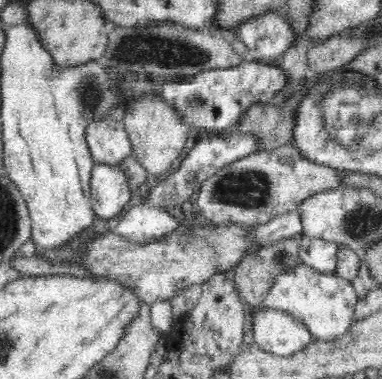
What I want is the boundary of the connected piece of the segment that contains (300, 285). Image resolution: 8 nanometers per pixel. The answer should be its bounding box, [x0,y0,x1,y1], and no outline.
[263,265,358,342]

